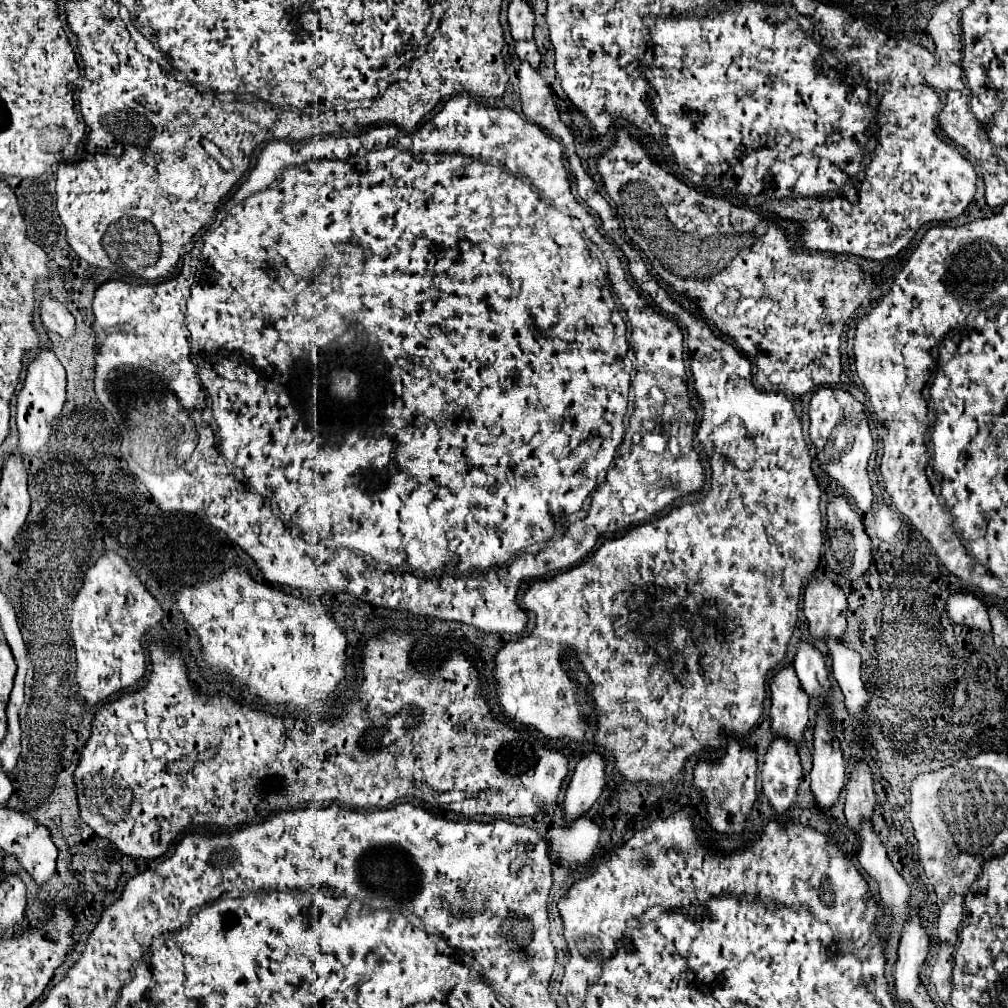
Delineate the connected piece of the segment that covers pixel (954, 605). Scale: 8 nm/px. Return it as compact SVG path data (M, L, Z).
M951 593L947 597L947 613L955 623L991 631L987 607L971 593Z

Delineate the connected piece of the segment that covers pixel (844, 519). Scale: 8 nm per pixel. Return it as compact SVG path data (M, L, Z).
M833 497L827 503L827 527L825 527L825 543L823 543L823 559L827 561L827 567L835 571L837 575L843 575L845 579L853 581L859 579L871 565L871 541L865 533L861 515L849 505L845 497Z

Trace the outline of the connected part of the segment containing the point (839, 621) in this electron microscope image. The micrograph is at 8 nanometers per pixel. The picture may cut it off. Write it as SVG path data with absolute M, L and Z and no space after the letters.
M827 575L813 577L805 587L805 617L809 621L811 635L823 639L827 635L841 637L847 621L847 595Z

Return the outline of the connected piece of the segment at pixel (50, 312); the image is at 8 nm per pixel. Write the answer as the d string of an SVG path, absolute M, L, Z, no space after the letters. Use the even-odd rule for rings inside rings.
M41 297L39 305L41 321L47 329L59 333L61 337L69 337L75 331L75 321L73 315L67 311L67 307L57 301L55 297Z

